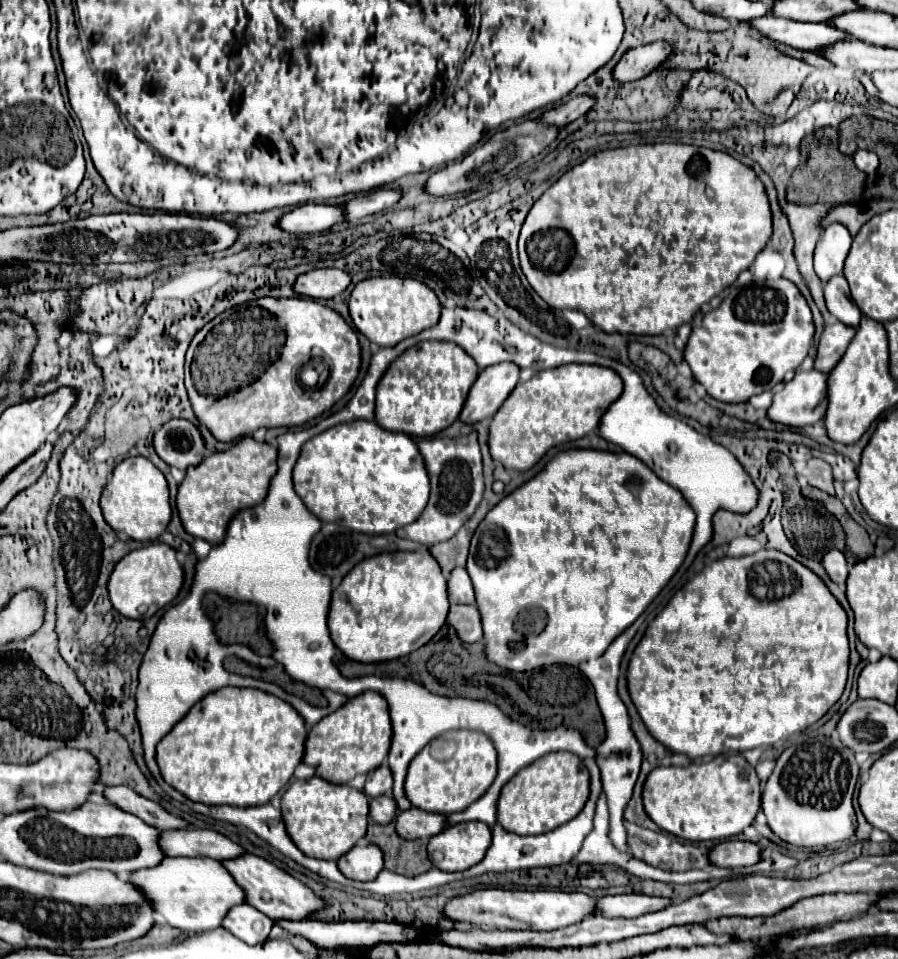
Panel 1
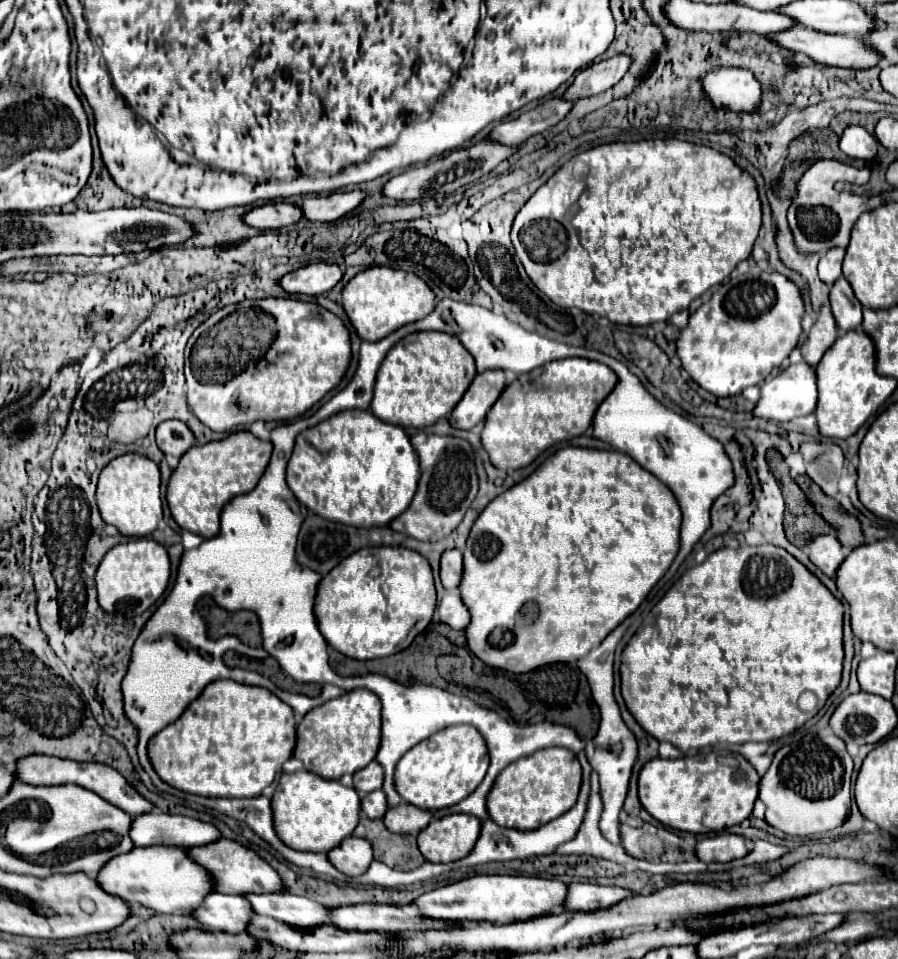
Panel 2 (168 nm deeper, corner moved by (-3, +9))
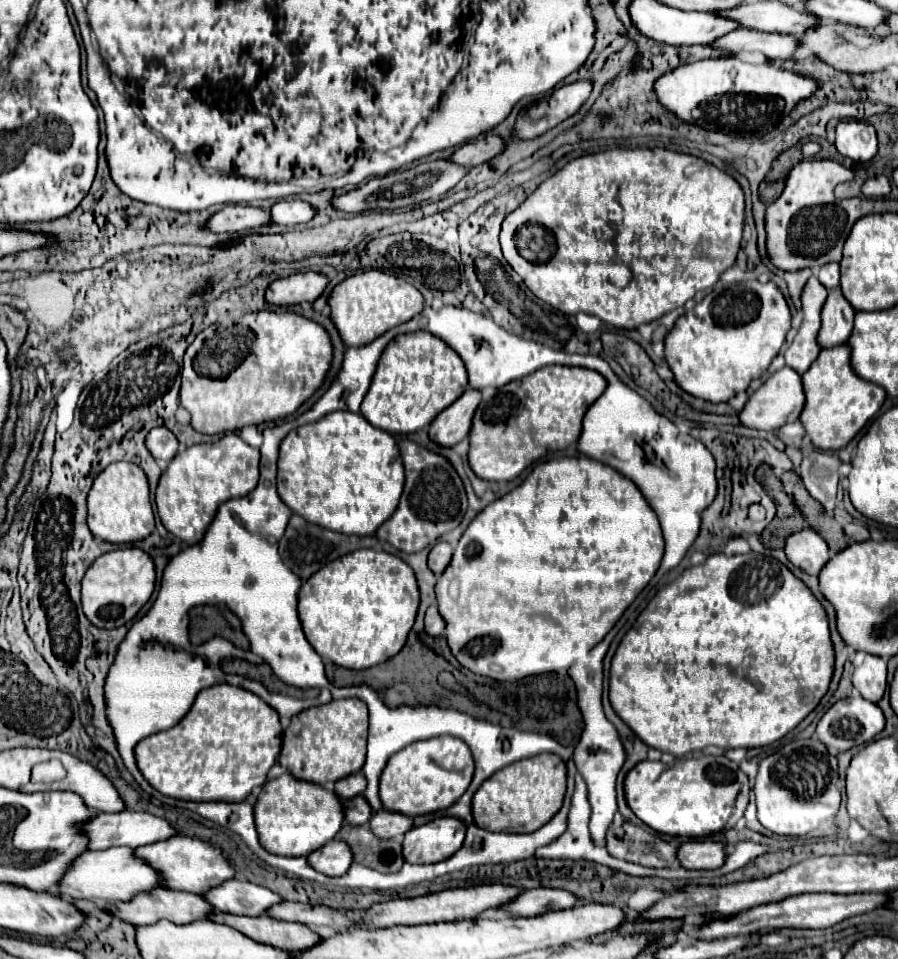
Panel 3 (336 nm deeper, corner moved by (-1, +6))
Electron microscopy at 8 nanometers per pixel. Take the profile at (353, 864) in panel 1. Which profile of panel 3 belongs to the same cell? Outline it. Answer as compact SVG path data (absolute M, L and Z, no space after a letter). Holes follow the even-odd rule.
M331 840L329 844L311 852L307 860L321 874L345 876L353 864L353 852L349 850L349 846L345 846L345 842Z

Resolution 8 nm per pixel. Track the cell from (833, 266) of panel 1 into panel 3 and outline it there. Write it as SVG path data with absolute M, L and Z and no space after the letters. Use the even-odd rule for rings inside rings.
M825 264L825 266L821 266L817 278L819 278L819 282L821 282L827 290L837 288L837 286L839 286L839 264Z

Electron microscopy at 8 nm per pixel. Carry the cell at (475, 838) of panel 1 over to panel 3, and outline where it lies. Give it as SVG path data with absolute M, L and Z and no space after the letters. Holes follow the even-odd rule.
M451 816L435 818L423 826L411 828L403 840L405 862L437 864L451 858L463 846L465 830L465 822Z

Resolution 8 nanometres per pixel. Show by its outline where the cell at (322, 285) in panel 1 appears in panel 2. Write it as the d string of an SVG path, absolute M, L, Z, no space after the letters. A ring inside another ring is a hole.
M313 263L297 271L287 273L279 279L279 285L291 295L323 295L331 291L343 277L343 271L337 265Z

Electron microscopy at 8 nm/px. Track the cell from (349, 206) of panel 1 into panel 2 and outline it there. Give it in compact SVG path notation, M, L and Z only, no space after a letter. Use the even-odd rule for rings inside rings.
M349 191L349 193L331 193L325 197L307 197L301 205L303 217L309 221L337 221L345 217L349 211L353 211L361 201L365 193L361 191Z

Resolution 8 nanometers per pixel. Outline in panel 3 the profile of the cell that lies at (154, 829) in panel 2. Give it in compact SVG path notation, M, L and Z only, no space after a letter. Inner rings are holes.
M123 810L117 813L98 813L91 822L81 826L85 836L89 838L89 850L107 850L111 846L147 846L149 842L161 842L161 838L171 838L171 834L179 834L167 820L157 818L149 812L133 812Z

